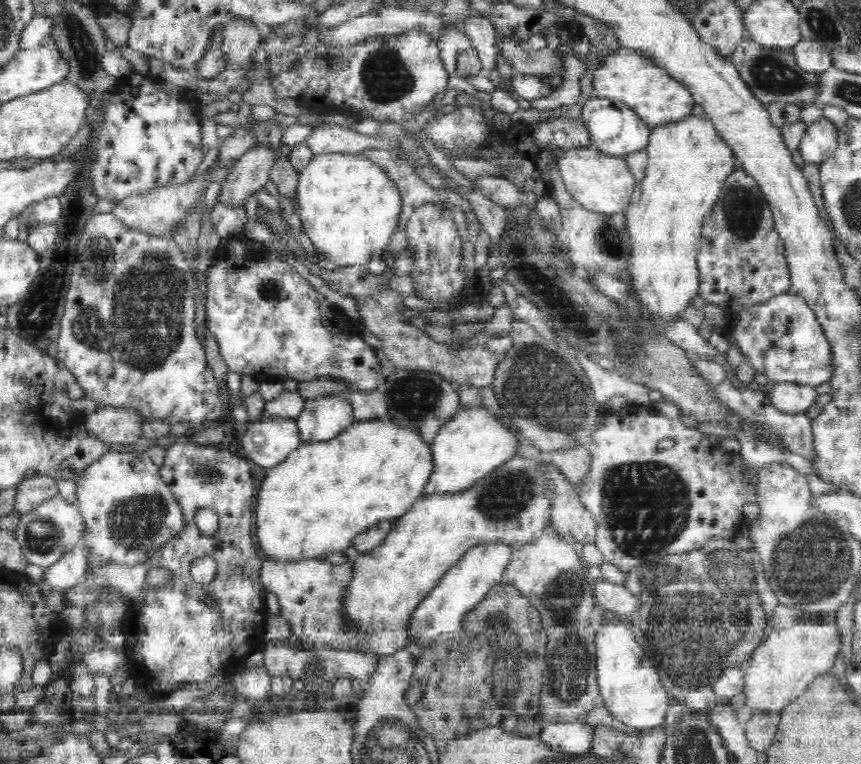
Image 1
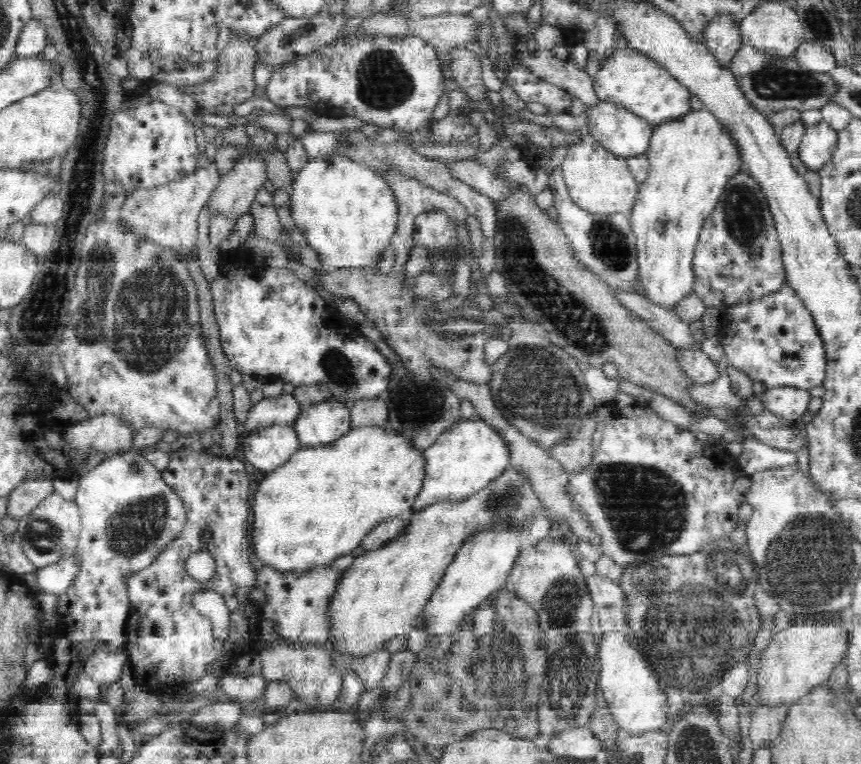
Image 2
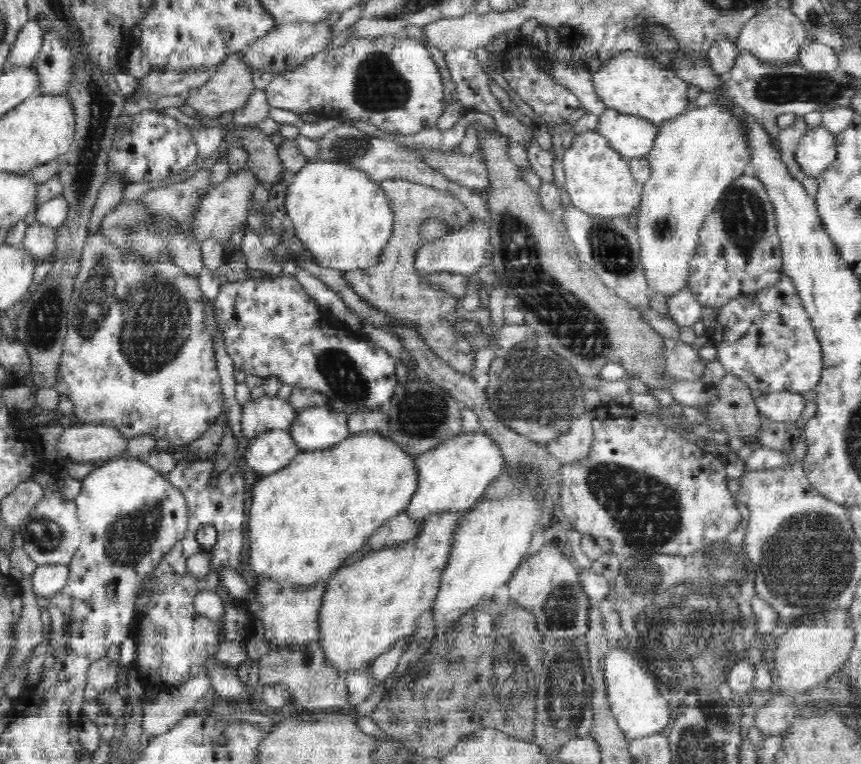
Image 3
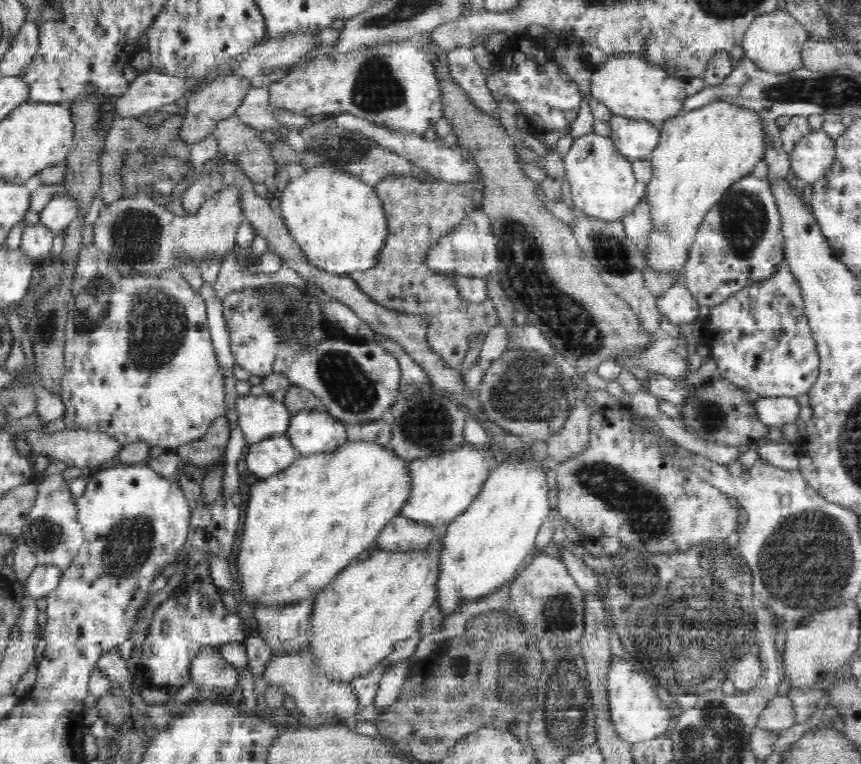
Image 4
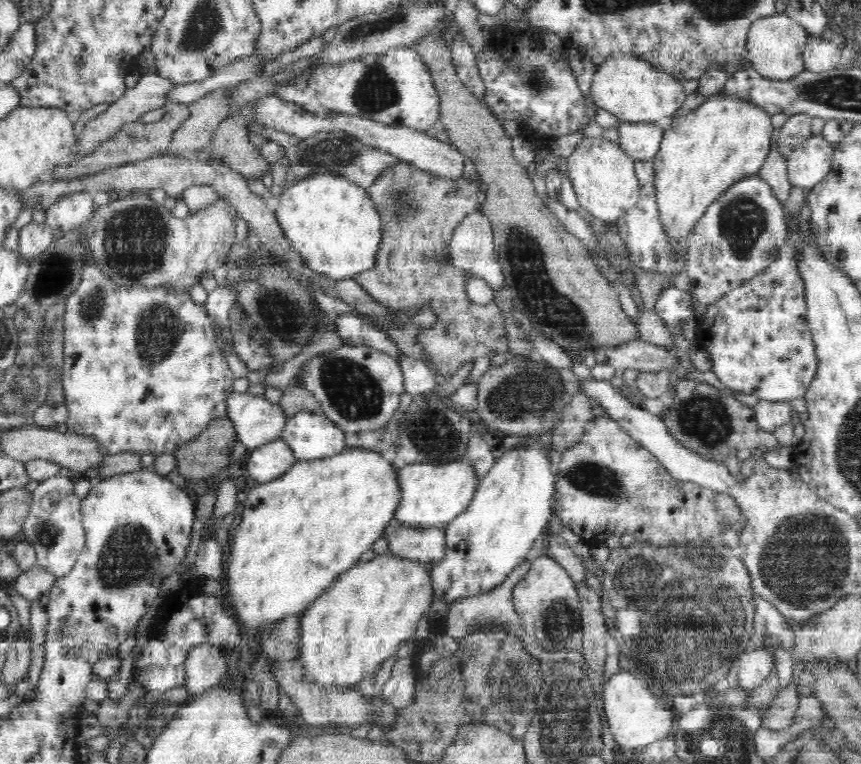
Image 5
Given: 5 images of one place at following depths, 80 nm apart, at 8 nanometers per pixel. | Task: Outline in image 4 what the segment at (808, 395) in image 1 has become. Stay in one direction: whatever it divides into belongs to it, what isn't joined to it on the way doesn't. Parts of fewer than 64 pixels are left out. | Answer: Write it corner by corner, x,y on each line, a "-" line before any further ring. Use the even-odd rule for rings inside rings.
794,395
762,396
753,406
762,422
768,426
782,427
799,419
801,407
796,397

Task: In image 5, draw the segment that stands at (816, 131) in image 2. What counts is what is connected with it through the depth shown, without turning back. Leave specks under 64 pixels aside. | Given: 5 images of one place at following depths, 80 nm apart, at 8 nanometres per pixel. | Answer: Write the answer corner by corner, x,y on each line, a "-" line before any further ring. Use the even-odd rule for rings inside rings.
823,133
808,136
803,146
798,146
787,158
791,184
807,189
818,184
830,172
834,153
834,144

